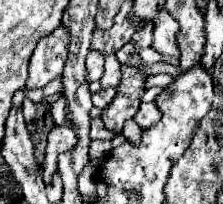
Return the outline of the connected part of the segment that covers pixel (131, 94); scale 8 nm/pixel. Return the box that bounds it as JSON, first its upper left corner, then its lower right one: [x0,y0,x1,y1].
[100,66,146,134]

